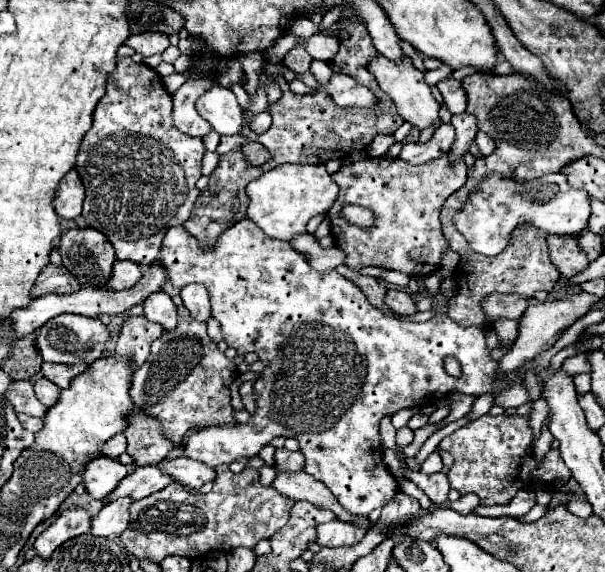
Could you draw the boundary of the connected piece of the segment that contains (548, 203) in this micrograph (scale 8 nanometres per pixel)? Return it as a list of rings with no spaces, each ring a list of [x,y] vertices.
[[[487,174],[477,190],[467,196],[463,208],[453,216],[455,228],[465,236],[469,248],[483,256],[497,256],[511,240],[517,224],[531,224],[547,234],[579,234],[589,220],[589,194],[569,188],[565,176],[545,174],[527,182],[517,182],[503,174]]]

